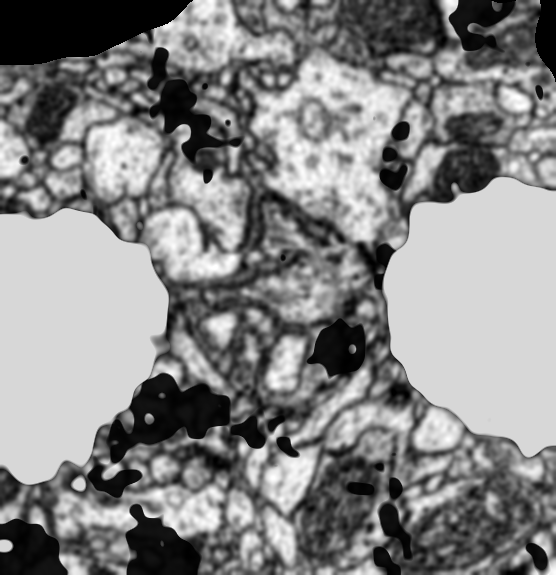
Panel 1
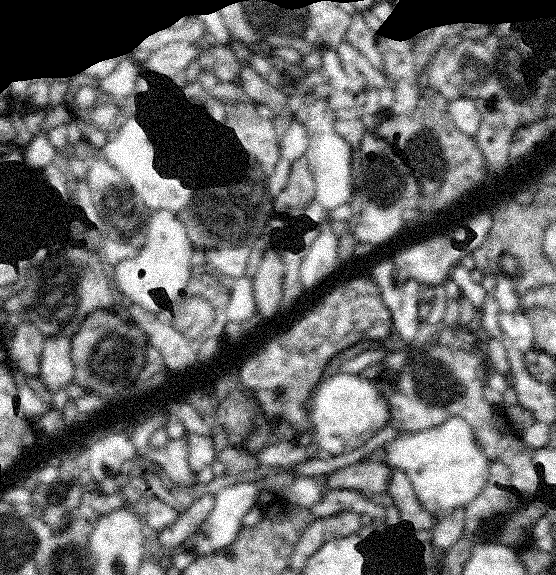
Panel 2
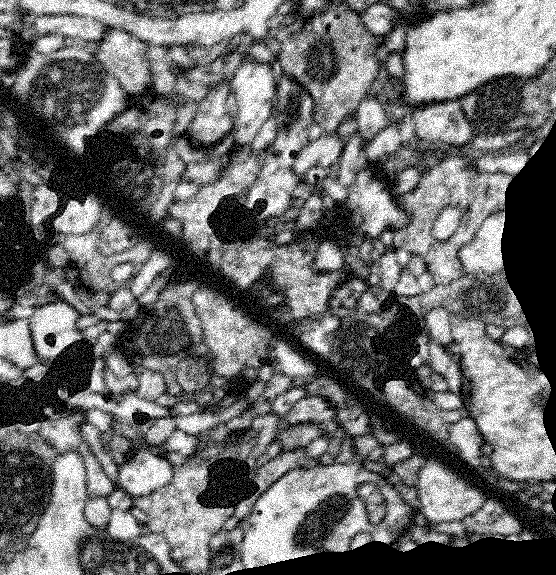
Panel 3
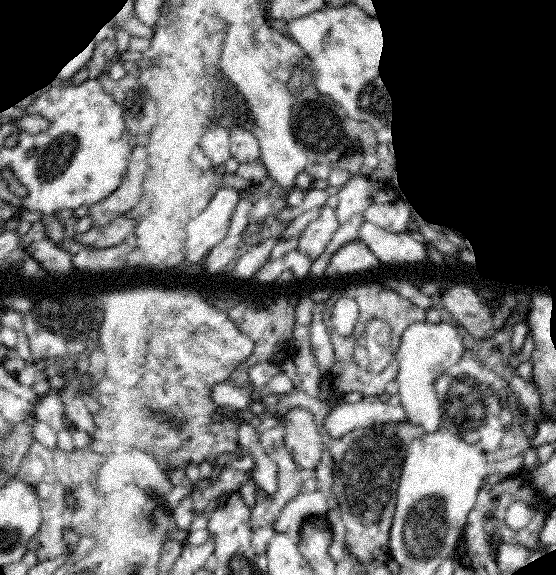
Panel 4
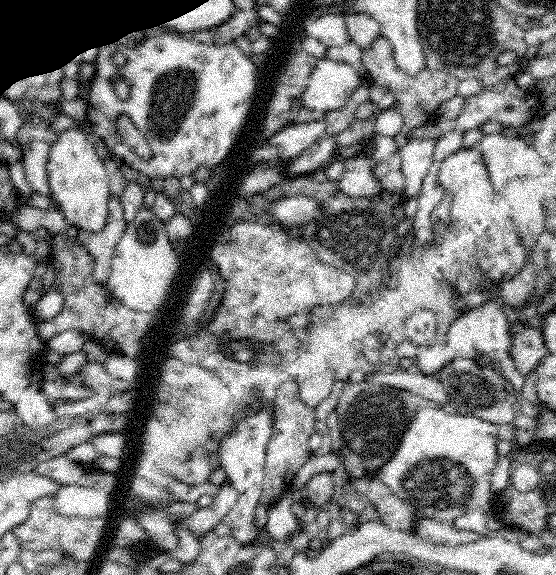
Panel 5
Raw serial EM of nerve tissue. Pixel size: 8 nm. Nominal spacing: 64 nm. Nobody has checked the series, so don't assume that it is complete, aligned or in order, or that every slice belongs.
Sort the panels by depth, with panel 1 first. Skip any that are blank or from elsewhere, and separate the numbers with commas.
1, 2, 4, 3, 5

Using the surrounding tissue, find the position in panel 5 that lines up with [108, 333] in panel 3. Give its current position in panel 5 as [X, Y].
[413, 211]

